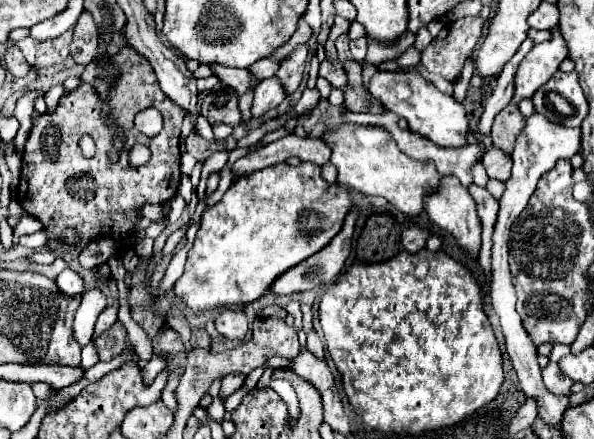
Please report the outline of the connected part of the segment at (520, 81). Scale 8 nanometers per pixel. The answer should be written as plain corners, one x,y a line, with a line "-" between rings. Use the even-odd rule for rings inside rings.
552,28
550,34
550,40
536,44
520,62
514,80
516,92
512,104
518,104
522,98
532,96
542,84
546,84
558,70
560,62
568,56
568,48
564,44
564,38
560,36
560,28

